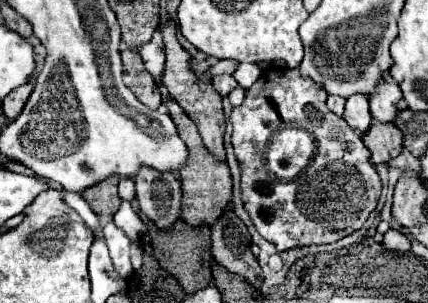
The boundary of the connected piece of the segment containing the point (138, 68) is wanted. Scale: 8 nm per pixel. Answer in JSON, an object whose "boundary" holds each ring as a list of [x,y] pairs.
{"boundary":[[[125,49],[121,51],[121,59],[123,59],[123,81],[125,85],[137,95],[137,99],[147,105],[149,109],[159,109],[161,101],[161,93],[155,85],[155,79],[145,71],[141,55],[133,49]]]}

